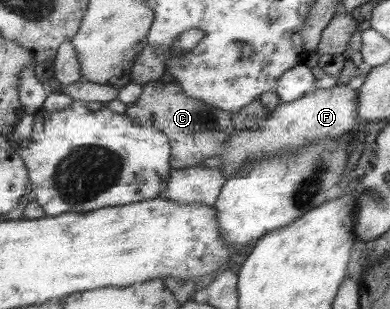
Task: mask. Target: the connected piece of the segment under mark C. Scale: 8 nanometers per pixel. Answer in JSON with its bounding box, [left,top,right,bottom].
[124,79,270,169]

